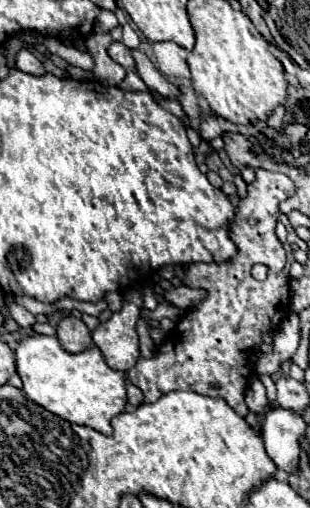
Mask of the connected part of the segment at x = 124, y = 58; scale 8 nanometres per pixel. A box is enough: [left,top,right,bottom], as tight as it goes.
[107,41,135,69]

